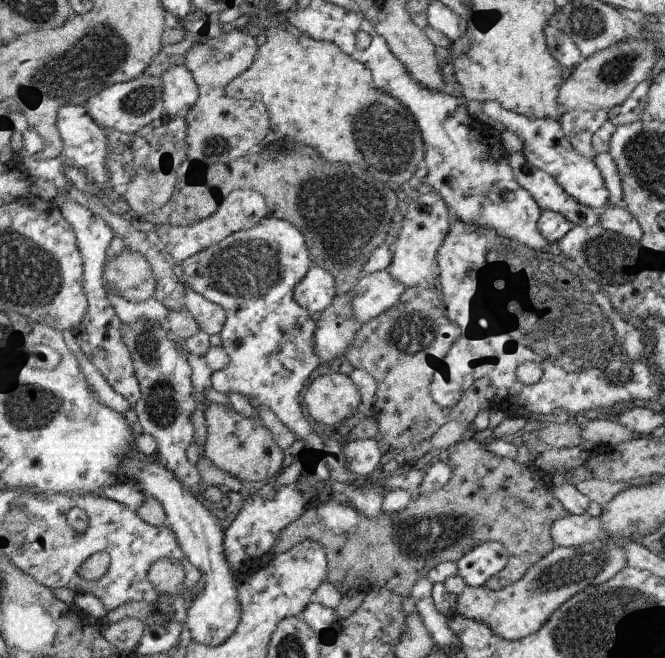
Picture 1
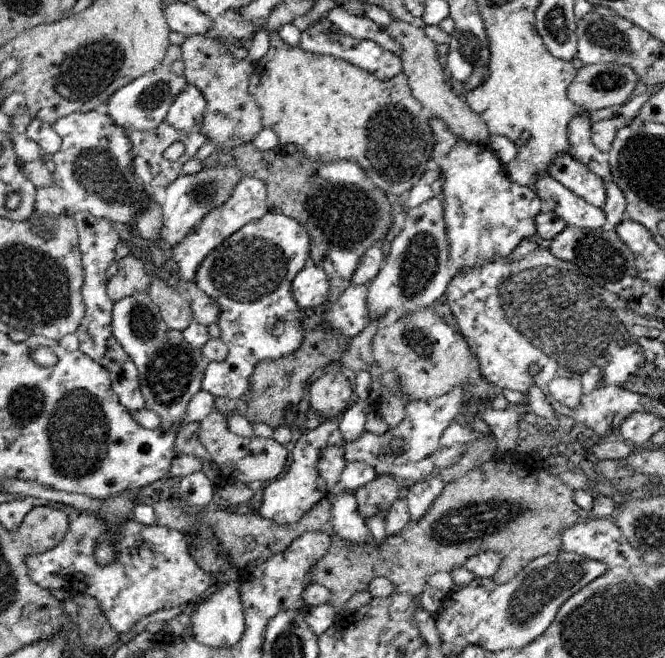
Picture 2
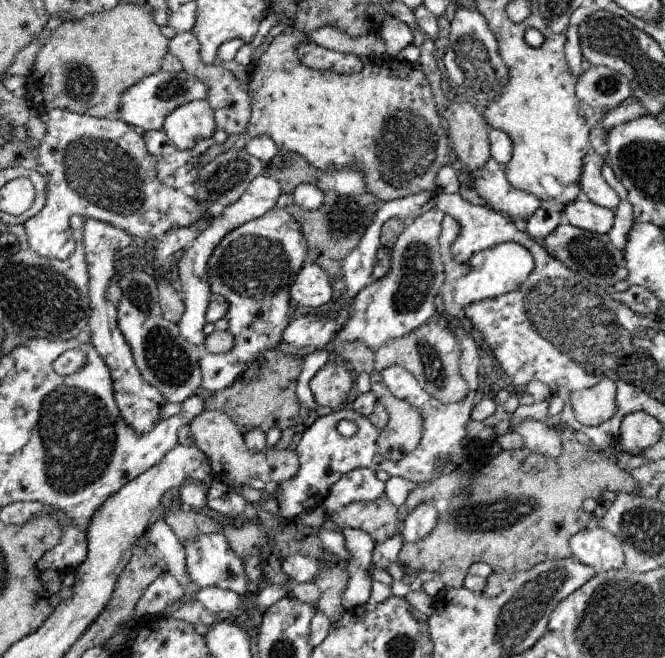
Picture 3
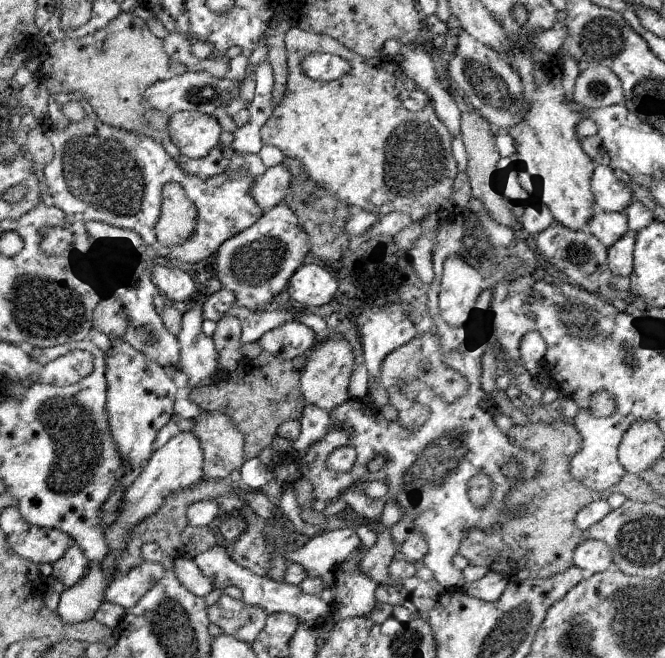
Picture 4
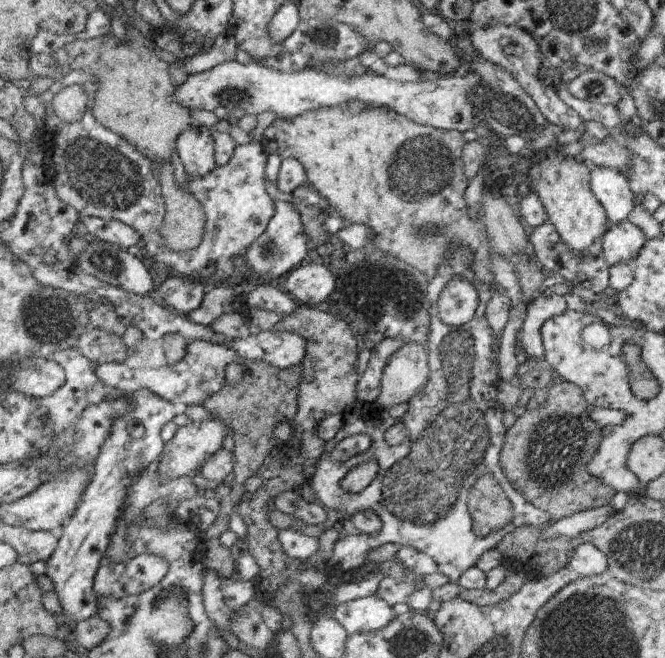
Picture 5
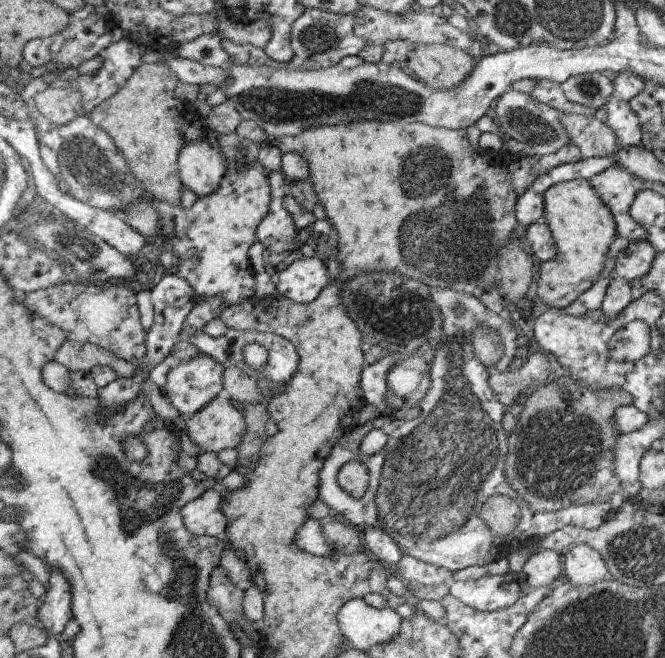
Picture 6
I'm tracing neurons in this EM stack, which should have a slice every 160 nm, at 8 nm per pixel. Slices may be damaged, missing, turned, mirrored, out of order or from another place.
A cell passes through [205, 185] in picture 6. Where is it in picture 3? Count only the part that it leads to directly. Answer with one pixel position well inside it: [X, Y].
[196, 121]

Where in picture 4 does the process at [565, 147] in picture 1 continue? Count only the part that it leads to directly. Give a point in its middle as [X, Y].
[610, 194]

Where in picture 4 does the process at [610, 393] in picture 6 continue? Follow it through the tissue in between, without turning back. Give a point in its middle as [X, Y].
[541, 544]

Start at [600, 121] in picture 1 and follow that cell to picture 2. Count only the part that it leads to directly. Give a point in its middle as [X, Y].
[581, 147]

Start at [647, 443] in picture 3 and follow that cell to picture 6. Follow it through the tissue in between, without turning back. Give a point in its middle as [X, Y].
[656, 468]

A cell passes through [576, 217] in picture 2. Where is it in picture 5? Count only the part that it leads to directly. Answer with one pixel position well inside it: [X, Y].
[623, 242]

